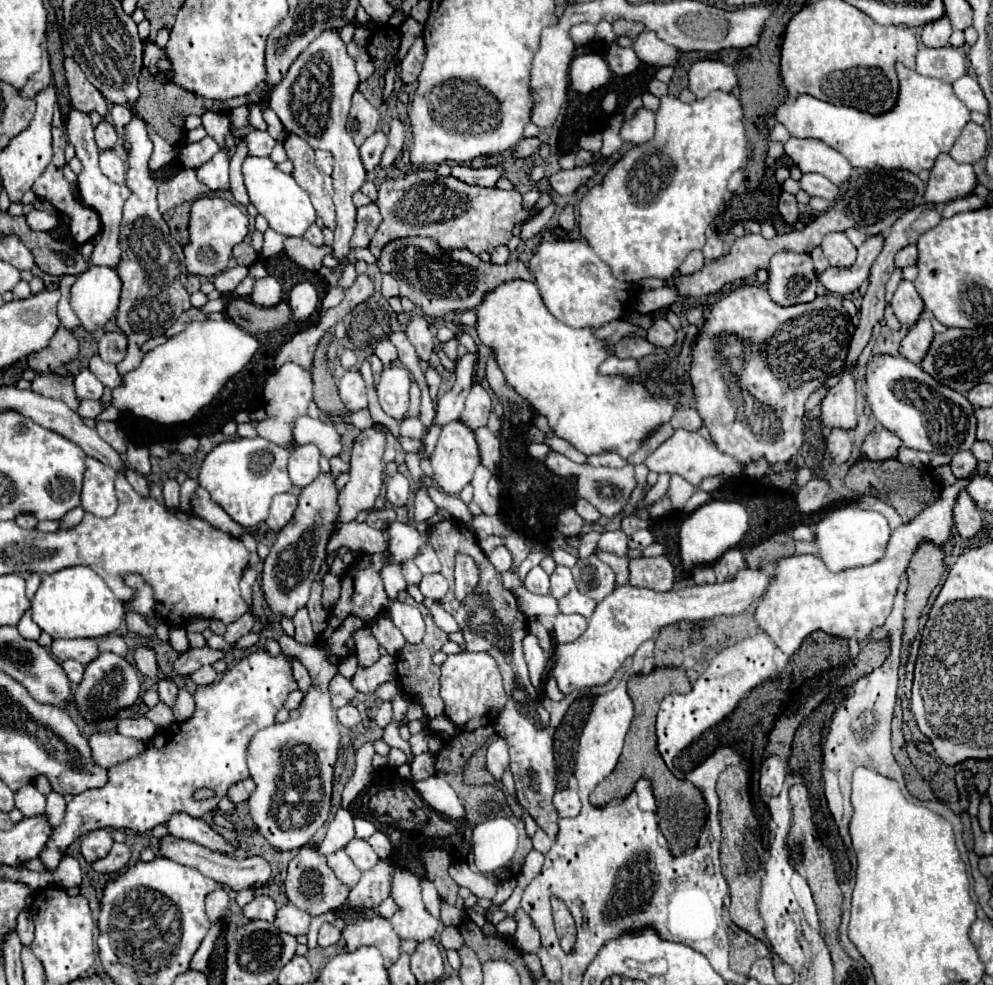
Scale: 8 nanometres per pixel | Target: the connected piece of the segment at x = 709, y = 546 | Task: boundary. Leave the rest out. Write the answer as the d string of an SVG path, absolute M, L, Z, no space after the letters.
M710 500L692 514L682 520L680 526L680 560L686 572L698 566L714 564L726 550L740 544L748 532L748 512L740 502L726 502L726 500Z

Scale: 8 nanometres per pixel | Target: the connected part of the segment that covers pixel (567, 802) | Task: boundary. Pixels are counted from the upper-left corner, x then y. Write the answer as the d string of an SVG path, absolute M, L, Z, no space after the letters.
M570 788L558 790L558 792L554 794L554 806L556 806L556 810L558 810L558 814L560 814L562 818L578 816L578 812L580 812L578 792L576 792L576 790L570 790Z

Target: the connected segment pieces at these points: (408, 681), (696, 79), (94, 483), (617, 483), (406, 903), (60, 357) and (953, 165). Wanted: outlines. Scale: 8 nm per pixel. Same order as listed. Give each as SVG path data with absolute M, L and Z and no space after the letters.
M424 616L426 620L426 636L420 644L412 646L412 644L406 644L398 658L396 658L396 666L398 666L398 684L404 692L408 692L410 696L412 694L418 694L420 696L420 704L424 706L424 712L430 716L430 718L436 718L444 712L444 702L440 700L438 696L438 690L440 690L440 668L432 664L432 654L438 652L446 642L448 642L448 636L434 624L432 616Z
M700 60L690 68L690 84L688 88L694 92L698 100L706 98L714 90L734 92L738 80L734 70L720 60Z
M86 458L84 488L82 488L82 508L94 516L112 516L116 512L118 500L114 492L116 470L98 462L96 458Z
M550 452L550 456L546 458L546 466L558 476L576 476L578 478L578 496L588 500L606 518L620 514L622 508L626 506L632 490L636 488L632 464L626 464L622 468L604 468L604 466L596 468L596 466L590 466L590 464L576 464L572 460L568 460L566 456L558 454L558 452Z
M396 870L392 880L392 898L398 904L398 912L390 918L390 922L400 938L424 942L436 934L438 920L422 902L420 878L416 874Z
M60 326L44 350L28 356L28 366L38 374L56 372L58 368L74 360L76 354L78 354L76 338L64 326Z
M940 154L934 168L930 170L930 180L926 186L926 202L950 202L958 196L964 198L972 194L976 186L976 174L970 164L958 164L950 154Z

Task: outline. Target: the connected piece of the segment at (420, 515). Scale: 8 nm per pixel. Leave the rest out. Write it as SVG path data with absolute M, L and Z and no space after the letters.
M418 490L418 494L416 494L416 504L414 504L416 508L414 508L414 520L416 520L416 524L420 524L420 528L428 528L426 526L426 520L430 518L430 516L434 516L436 514L436 504L428 498L428 494L424 492L424 490Z

